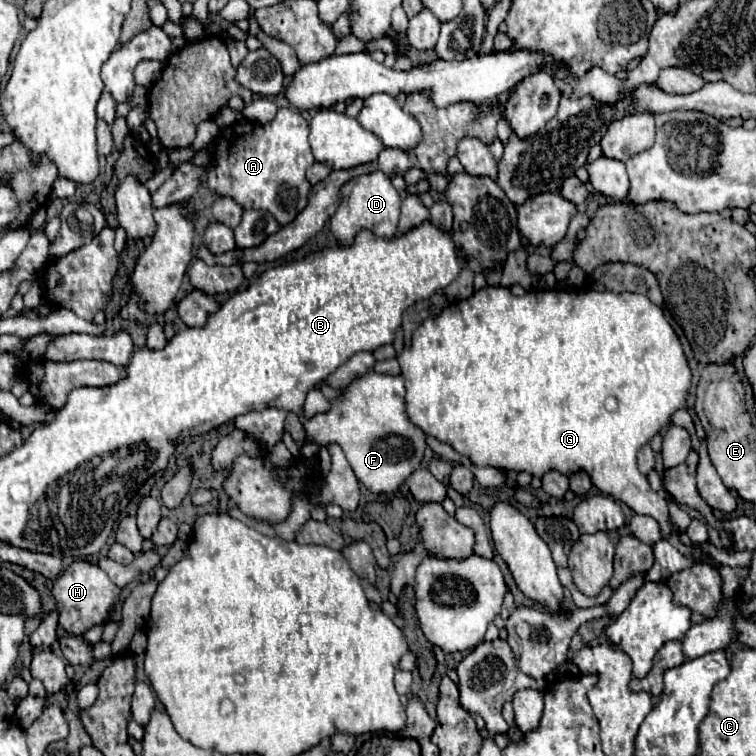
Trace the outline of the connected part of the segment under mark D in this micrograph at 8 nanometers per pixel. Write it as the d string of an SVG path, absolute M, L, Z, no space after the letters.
M382 171L356 177L344 185L342 203L336 209L336 213L330 217L330 231L336 237L336 241L342 241L340 245L346 245L346 247L354 243L354 237L362 229L368 229L376 233L378 237L390 241L396 237L398 219L400 219L400 203L402 203L400 193L394 189L390 179Z

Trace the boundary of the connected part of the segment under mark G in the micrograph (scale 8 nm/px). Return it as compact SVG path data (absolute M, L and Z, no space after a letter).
M490 287L480 289L474 295L470 295L464 301L458 301L458 305L446 307L438 317L426 319L412 335L412 345L404 349L398 357L398 363L402 367L402 375L406 379L406 413L424 433L436 437L442 443L448 443L454 447L460 455L468 457L474 465L490 465L496 469L506 471L528 471L534 477L542 477L546 471L556 469L564 471L564 475L572 475L578 469L584 469L592 483L602 491L612 495L614 499L624 501L630 509L642 515L650 515L658 519L662 527L664 539L668 539L670 531L674 529L668 513L668 505L662 497L658 497L656 491L648 485L646 475L638 471L636 465L636 453L638 449L648 443L666 423L670 423L670 417L676 409L686 405L688 389L690 389L690 367L684 357L682 345L672 331L670 323L666 321L660 307L656 307L648 297L636 295L636 293L598 293L598 291L528 291L522 297L512 295L506 287Z

